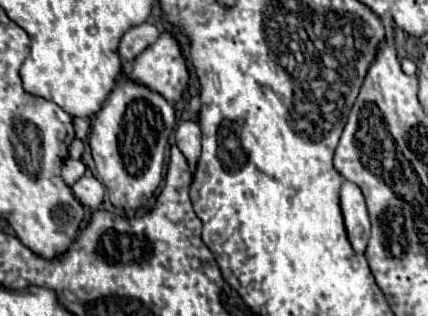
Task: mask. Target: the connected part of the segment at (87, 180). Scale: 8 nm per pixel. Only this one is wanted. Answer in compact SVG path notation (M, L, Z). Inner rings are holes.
M90 173L81 177L71 189L77 195L77 199L91 209L97 209L105 196L103 185Z

